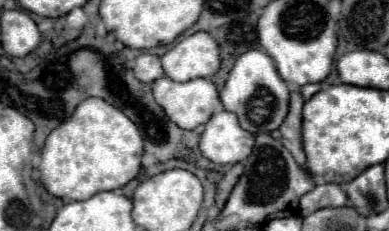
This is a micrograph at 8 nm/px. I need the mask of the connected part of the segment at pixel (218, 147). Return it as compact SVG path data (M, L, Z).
M214 113L200 135L200 151L206 159L218 165L246 161L254 147L254 135L238 125L234 113Z

